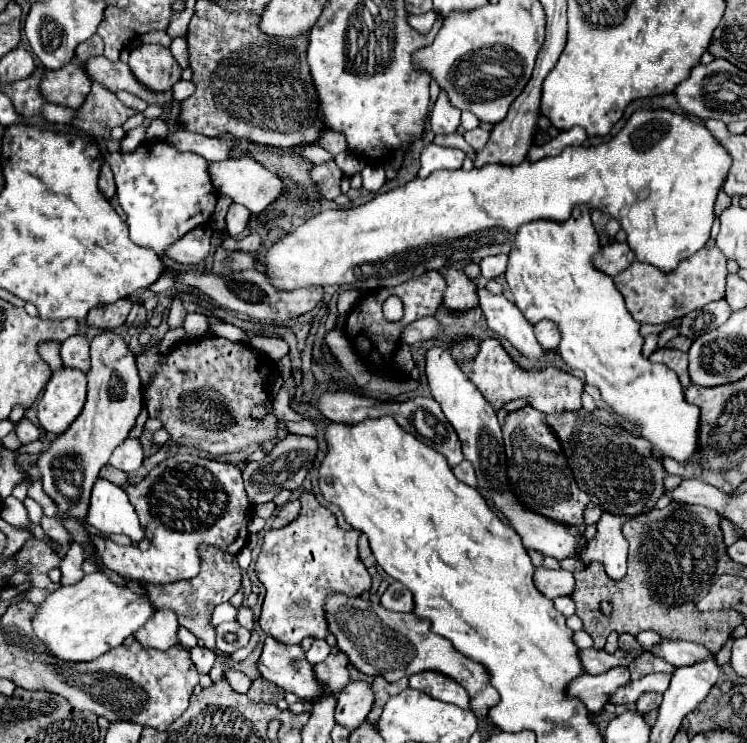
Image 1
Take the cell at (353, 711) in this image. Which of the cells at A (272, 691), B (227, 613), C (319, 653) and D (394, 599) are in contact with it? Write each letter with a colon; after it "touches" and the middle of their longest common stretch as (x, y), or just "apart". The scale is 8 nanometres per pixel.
A: apart
B: apart
C: apart
D: apart

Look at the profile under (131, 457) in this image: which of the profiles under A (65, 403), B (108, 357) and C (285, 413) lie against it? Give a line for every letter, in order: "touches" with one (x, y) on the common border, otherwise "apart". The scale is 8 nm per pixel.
A: apart
B: touches (115, 448)
C: apart

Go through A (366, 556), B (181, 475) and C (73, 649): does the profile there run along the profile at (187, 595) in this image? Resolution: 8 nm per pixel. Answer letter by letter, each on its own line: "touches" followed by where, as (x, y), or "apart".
A: apart
B: touches (199, 566)
C: touches (152, 599)

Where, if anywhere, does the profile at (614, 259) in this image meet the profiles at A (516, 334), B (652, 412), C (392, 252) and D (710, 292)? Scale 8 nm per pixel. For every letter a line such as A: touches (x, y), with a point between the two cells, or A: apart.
A: apart
B: touches (598, 267)
C: touches (632, 250)
D: touches (624, 270)

